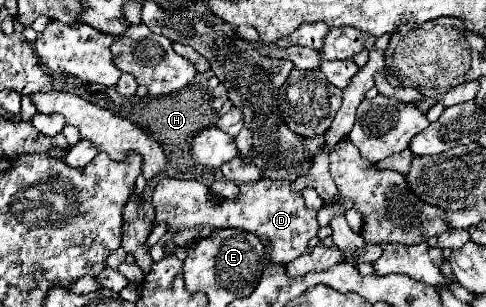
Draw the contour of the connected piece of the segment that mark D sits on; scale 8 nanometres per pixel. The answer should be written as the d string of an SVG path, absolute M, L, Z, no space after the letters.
M164 178L156 186L152 198L152 204L156 208L156 224L168 222L170 232L178 232L198 224L206 228L242 228L256 236L266 236L272 242L272 260L282 264L296 260L308 248L308 240L318 234L318 212L306 208L302 194L294 192L290 188L290 182L262 178L256 184L240 186L240 192L242 194L236 202L222 200L220 204L214 204L202 182Z

